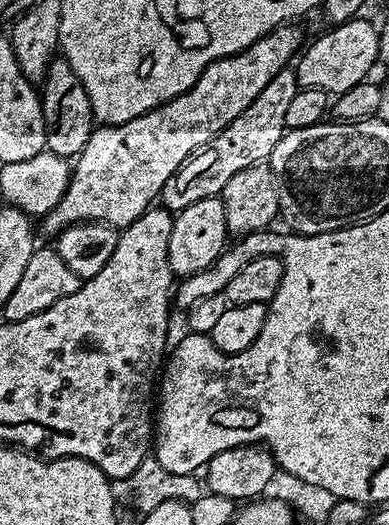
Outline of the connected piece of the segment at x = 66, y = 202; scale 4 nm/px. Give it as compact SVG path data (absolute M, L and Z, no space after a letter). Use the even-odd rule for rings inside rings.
M287 24L278 26L272 32L264 35L256 44L252 44L241 54L233 54L227 58L216 60L212 64L208 64L204 68L204 72L200 76L200 80L196 80L196 84L192 84L192 88L188 88L188 92L184 92L180 96L176 96L172 101L166 102L162 106L157 106L155 110L150 110L146 114L141 114L135 118L127 118L124 124L119 126L103 126L99 125L90 134L88 144L84 144L84 148L76 156L76 161L73 163L70 172L70 183L64 192L64 196L60 200L60 204L56 204L56 208L52 208L41 219L42 230L51 236L57 236L62 231L67 230L70 226L76 226L84 222L103 222L115 228L125 228L131 226L144 211L151 209L155 205L156 199L161 195L164 184L168 184L168 180L177 172L186 159L190 155L201 150L204 146L209 146L213 142L214 137L218 135L224 128L228 128L228 124L232 124L232 120L236 120L236 116L240 116L240 112L244 112L244 108L248 108L248 104L252 104L252 100L256 100L256 96L260 92L264 92L264 87L268 85L268 80L272 80L272 76L276 76L276 72L287 69L295 61L296 55L303 49L304 41L302 42L302 30L298 24Z

